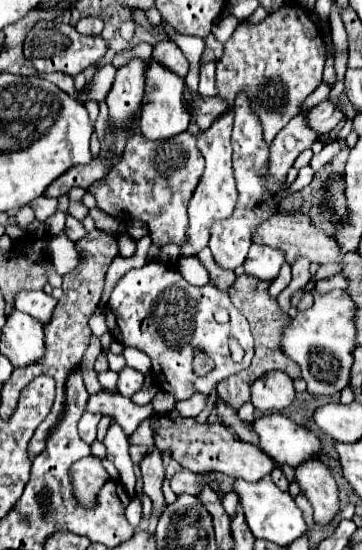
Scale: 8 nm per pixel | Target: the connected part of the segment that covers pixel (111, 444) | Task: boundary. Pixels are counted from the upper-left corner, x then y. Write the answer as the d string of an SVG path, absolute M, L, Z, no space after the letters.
M111 425L107 435L105 435L105 447L107 447L107 459L119 469L121 473L121 482L125 487L127 494L131 497L135 495L135 465L129 455L129 437L119 429L119 425Z

